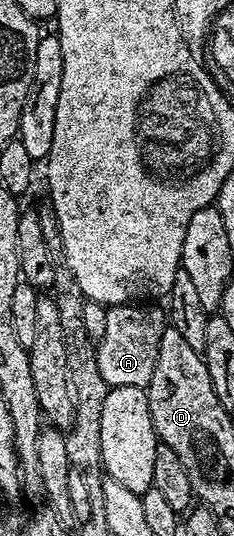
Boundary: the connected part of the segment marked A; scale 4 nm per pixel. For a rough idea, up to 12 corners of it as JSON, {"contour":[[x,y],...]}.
{"contour":[[108,308],[95,354],[108,387],[147,388],[169,317]]}

